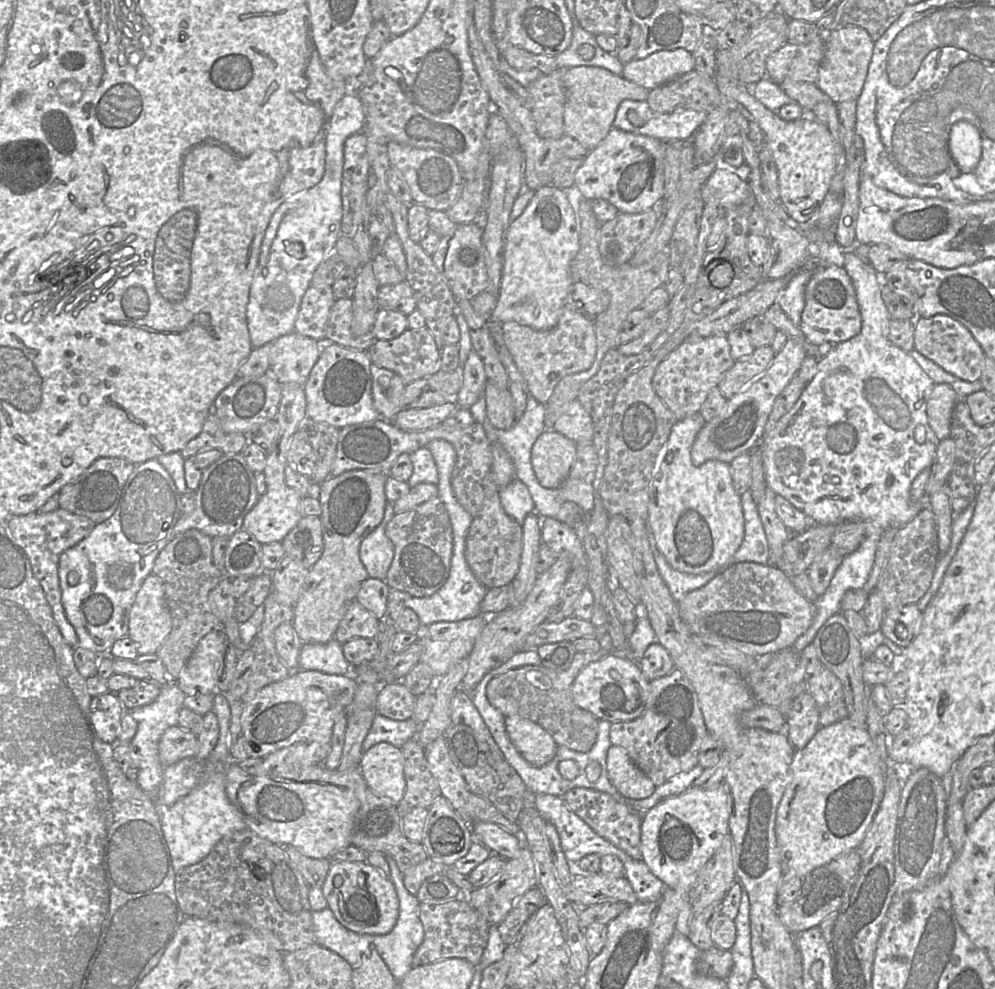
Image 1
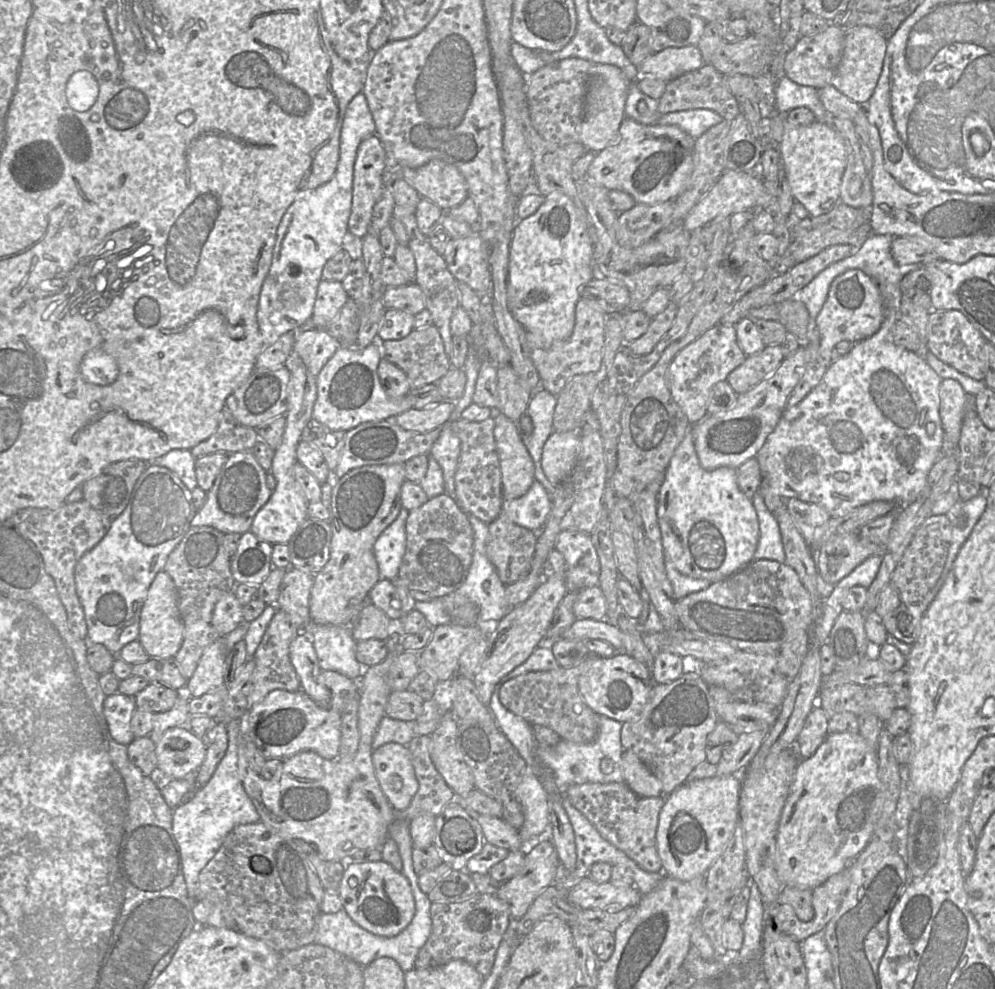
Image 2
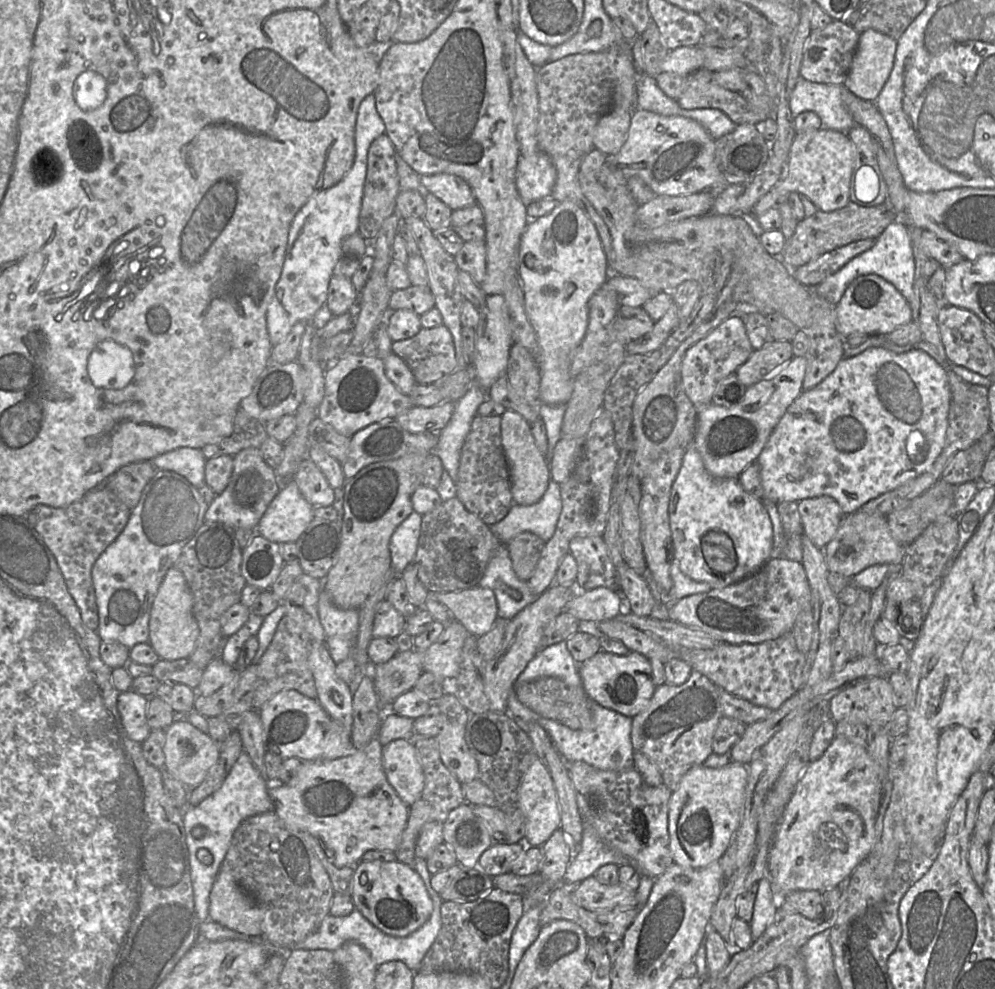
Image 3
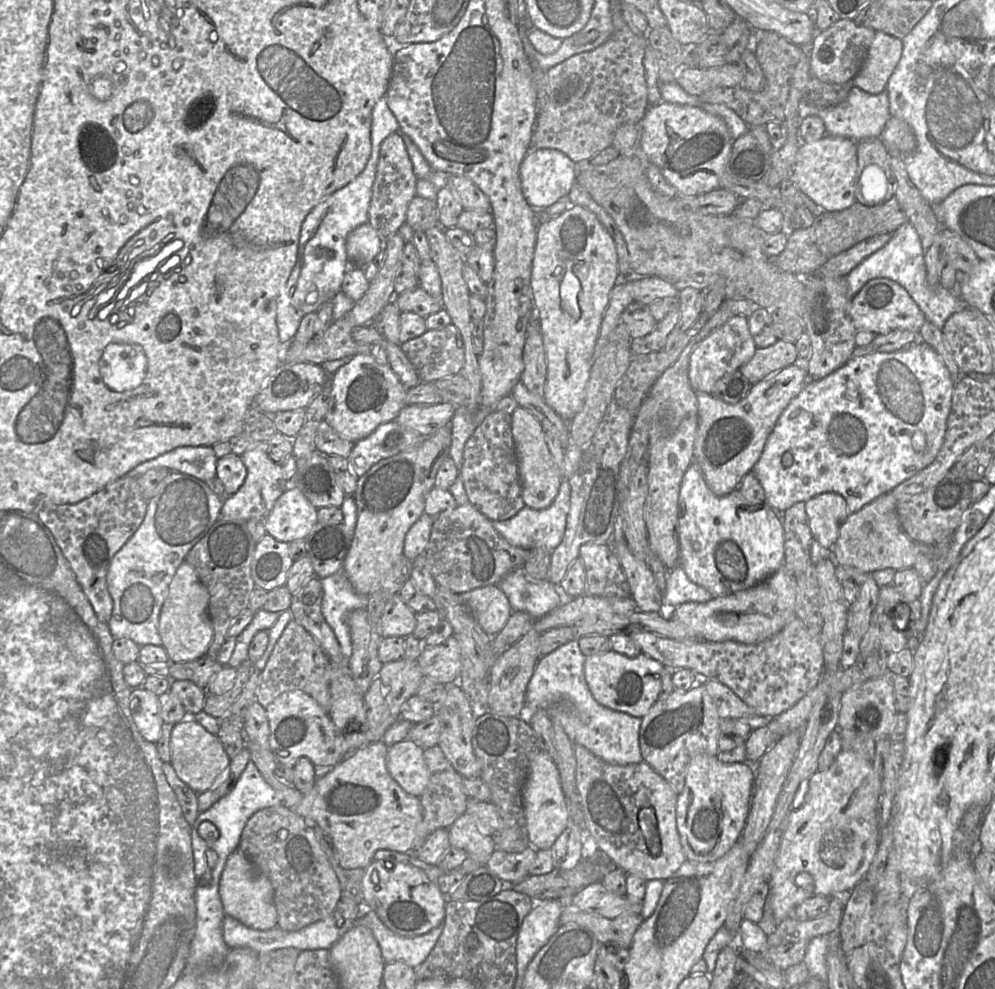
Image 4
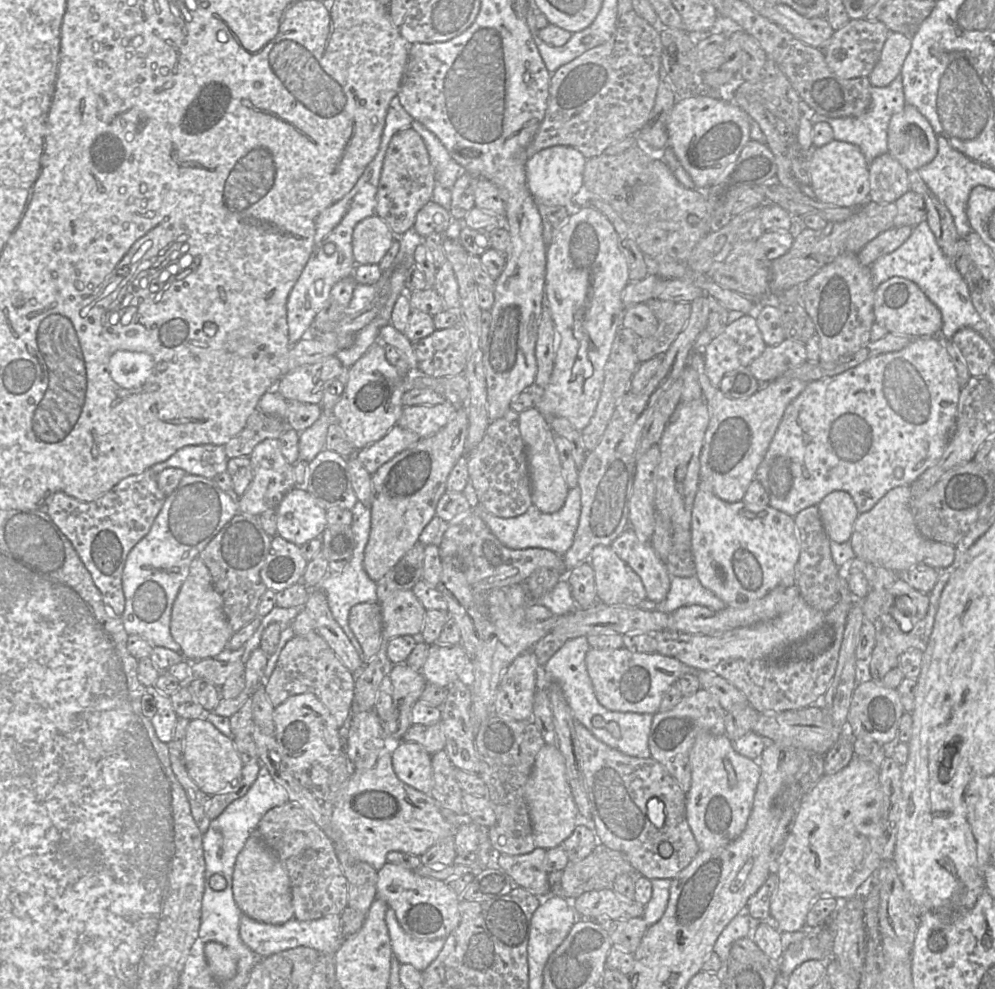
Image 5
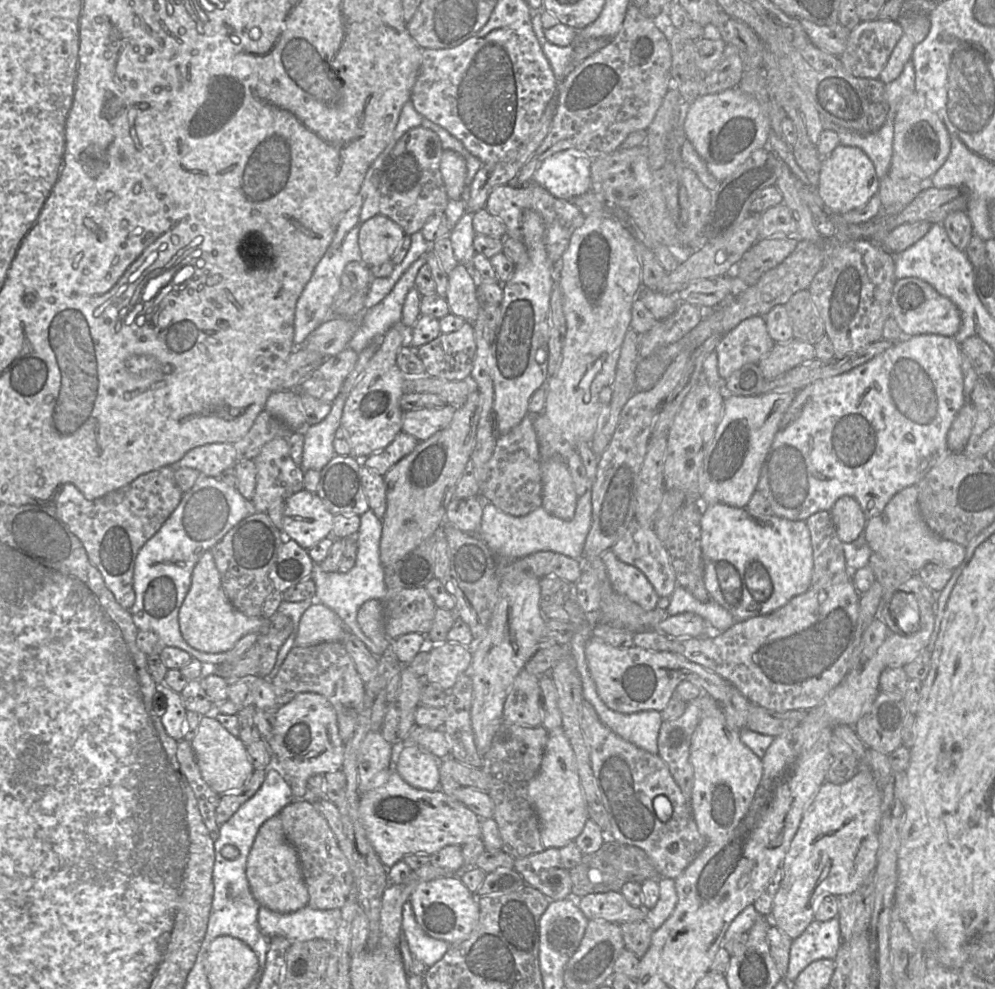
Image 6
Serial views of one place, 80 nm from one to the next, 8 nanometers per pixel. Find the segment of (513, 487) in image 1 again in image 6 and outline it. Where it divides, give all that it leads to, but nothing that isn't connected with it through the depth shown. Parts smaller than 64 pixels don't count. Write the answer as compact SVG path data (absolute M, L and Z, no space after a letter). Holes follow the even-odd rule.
M590 491L578 497L575 515L571 520L553 516L542 507L524 516L513 516L491 503L484 503L480 536L499 562L511 562L539 551L552 551L582 560L585 540L591 525L591 511Z

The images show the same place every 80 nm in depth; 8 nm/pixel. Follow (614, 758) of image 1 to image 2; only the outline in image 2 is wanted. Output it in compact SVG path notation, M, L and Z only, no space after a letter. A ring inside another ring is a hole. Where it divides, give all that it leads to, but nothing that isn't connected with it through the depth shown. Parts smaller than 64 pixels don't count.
M632 751L621 756L623 782L640 797L656 797L662 794L662 784L649 768Z

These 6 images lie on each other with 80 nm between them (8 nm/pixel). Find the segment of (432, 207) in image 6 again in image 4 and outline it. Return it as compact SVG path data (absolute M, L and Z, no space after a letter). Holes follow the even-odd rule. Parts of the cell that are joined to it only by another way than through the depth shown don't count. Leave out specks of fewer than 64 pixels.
M400 132L389 135L381 144L367 221L383 237L398 233L406 223L409 203L417 196L417 181L418 177L413 171L413 164L407 151L405 137Z

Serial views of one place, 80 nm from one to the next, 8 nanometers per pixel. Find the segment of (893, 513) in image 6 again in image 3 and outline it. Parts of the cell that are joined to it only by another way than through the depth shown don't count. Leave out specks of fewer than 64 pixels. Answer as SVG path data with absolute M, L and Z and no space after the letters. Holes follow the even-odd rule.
M856 511L843 518L833 539L823 548L823 553L830 573L852 578L872 565L901 565L905 556L905 546L891 535L886 515L870 515Z

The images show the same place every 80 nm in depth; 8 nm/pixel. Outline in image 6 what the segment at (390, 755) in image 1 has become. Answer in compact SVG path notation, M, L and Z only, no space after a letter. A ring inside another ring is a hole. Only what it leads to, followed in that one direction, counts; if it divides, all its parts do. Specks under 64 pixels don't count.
M418 745L397 749L396 771L411 786L437 791L440 786L440 760Z

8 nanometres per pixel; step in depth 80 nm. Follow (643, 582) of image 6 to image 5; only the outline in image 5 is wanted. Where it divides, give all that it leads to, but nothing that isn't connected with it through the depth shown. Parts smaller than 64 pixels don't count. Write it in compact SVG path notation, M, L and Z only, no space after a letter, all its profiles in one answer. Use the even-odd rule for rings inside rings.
M609 546L594 547L587 562L594 570L599 602L636 608L647 599L641 578Z

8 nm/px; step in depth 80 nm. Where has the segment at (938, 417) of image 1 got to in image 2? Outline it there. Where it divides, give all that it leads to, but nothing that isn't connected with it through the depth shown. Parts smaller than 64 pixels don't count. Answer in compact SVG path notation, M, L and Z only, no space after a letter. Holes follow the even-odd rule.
M951 378L943 379L939 388L939 413L947 448L954 448L960 438L962 420L969 405L969 395L961 384Z

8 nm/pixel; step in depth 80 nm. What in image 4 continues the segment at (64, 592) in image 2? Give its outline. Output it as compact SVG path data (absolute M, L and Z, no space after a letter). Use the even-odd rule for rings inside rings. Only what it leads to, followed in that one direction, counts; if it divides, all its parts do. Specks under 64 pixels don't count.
M124 476L75 504L44 503L32 512L53 535L101 621L108 622L113 610L107 586L110 562L143 522L147 506L137 478Z

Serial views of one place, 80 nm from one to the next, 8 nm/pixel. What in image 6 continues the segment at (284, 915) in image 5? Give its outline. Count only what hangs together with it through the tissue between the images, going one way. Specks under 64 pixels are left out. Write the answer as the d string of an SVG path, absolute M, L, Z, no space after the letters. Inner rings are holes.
M278 815L260 827L247 858L246 876L253 897L263 907L279 913L292 913L308 906L309 893L299 856L288 842Z

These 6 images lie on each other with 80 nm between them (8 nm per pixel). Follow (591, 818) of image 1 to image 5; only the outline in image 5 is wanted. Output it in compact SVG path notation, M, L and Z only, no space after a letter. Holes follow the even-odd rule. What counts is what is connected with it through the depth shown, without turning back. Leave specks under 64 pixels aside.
M577 721L574 729L578 742L579 766L584 778L593 830L599 844L624 853L639 876L650 880L674 879L700 853L700 848L687 821L686 795L680 785L665 767L653 758L636 758L611 748L598 740ZM651 798L658 798L665 805L666 819L660 828L655 827L647 816L647 803ZM663 842L669 843L673 847L673 853L668 858L662 857L659 852L659 846Z

